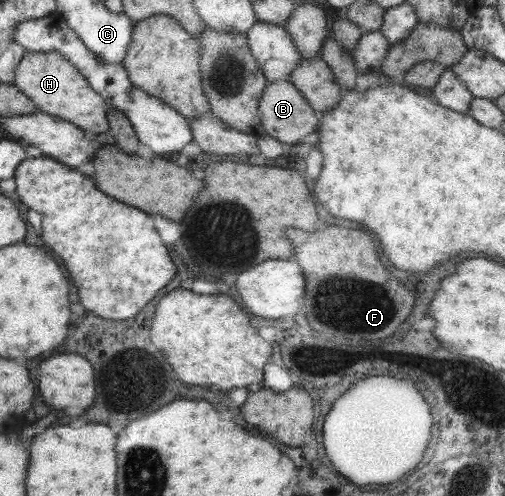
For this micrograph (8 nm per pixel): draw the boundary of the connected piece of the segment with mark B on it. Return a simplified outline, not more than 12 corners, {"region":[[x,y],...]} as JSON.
{"region":[[288,79],[258,101],[265,135],[286,147],[318,129],[319,115]]}

